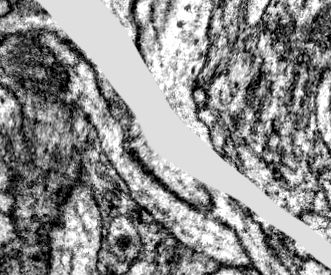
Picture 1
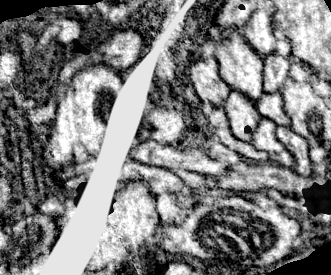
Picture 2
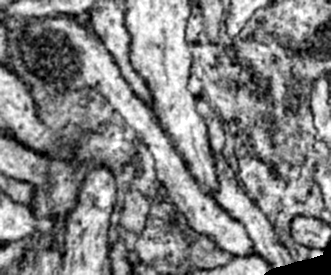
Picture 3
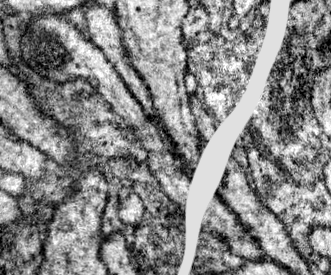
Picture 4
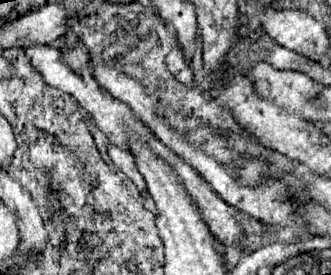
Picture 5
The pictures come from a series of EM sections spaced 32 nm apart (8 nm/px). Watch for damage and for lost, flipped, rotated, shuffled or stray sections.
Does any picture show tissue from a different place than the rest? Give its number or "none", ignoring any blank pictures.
2

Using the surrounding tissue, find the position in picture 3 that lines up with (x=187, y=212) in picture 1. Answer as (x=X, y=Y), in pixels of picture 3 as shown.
(x=201, y=202)

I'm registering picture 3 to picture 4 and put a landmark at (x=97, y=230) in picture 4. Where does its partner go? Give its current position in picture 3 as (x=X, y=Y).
(x=104, y=234)

